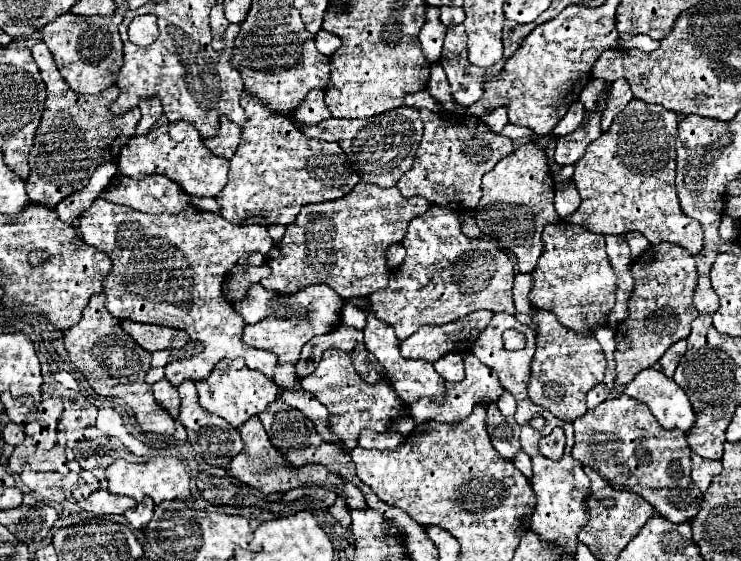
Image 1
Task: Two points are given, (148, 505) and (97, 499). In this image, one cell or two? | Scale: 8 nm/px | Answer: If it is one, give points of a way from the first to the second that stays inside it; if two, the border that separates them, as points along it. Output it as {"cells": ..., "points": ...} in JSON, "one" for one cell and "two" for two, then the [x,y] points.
{"cells":"two","points":[[124,515],[124,512],[126,512],[126,510],[129,510],[130,508],[135,508],[137,506],[137,503]]}

